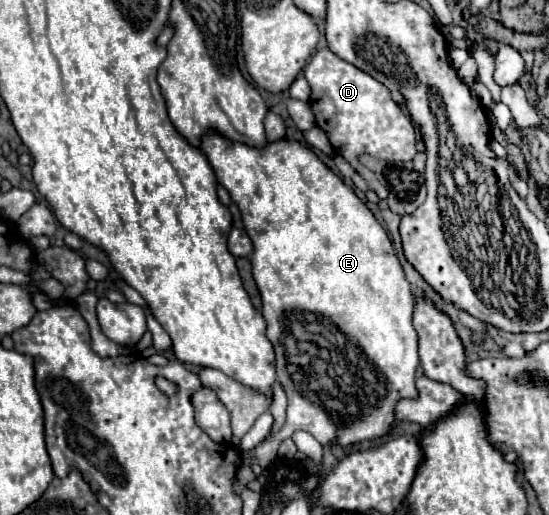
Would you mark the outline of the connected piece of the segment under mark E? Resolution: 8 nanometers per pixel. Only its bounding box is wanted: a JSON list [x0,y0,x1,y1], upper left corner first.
[202,134,420,468]

